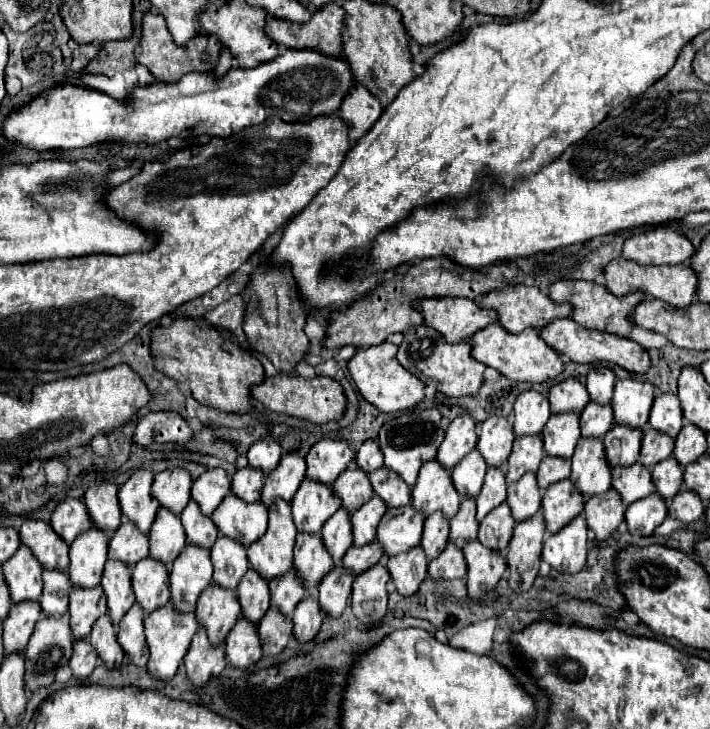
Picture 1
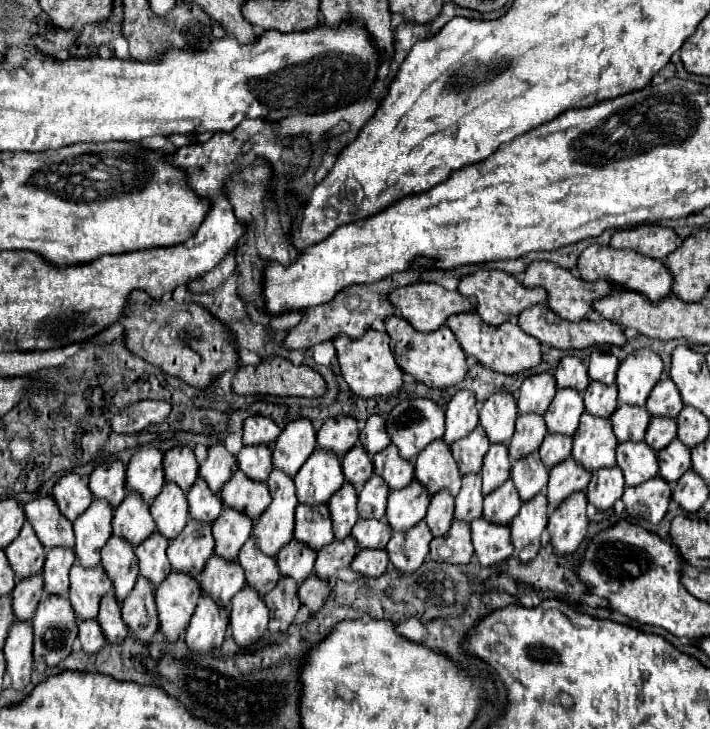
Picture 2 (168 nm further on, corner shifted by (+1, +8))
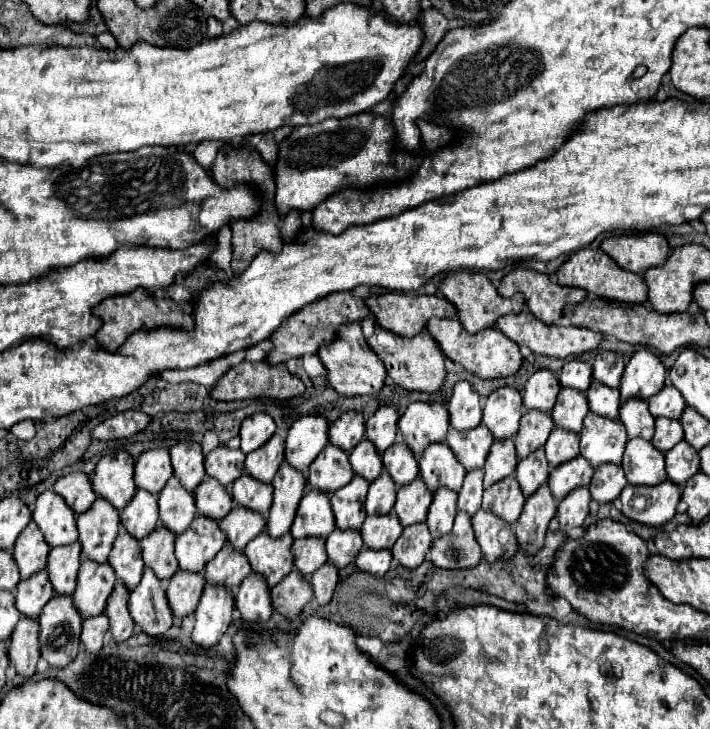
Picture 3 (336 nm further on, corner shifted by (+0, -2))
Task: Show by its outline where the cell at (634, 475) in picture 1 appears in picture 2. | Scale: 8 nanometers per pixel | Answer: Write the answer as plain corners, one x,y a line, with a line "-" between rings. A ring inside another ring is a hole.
642,440
642,442
622,442
616,448
618,466
624,472
626,486
638,486
650,478
658,476
658,458
656,452

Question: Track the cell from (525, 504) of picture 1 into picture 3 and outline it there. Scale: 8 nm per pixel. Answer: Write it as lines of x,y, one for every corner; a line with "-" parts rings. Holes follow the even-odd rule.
539,448
537,452
533,452
527,458
519,460
517,470
515,470
515,478
517,478
525,498
531,496
533,492
537,492
537,488
547,482
547,478
549,478
549,464
545,460
543,448

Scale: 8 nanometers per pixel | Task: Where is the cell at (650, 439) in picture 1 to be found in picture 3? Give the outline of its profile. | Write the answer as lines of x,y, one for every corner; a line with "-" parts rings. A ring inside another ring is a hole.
659,418
655,422
655,436
653,436
653,446
659,448
663,454
669,452
677,442
683,440
683,428
679,420
669,420
669,418

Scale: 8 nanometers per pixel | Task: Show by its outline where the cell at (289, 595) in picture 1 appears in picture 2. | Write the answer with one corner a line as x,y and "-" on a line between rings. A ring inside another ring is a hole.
292,538
284,546
284,550
278,552
276,558
278,558
280,574
290,576
300,584
300,582
304,582
304,578
308,578
312,574
312,566
316,562
316,550
304,546
302,542
296,542
296,538

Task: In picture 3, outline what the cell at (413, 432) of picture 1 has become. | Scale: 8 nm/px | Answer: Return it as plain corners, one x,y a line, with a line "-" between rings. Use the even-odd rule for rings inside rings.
413,402
399,418
401,440
419,458
427,446
443,442
449,430
449,414
441,404

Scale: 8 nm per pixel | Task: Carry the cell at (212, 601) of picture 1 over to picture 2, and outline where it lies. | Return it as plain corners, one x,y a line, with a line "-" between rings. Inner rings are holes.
212,554
200,572
200,586
202,590
218,604
218,606
228,606
232,596
244,588
246,578
244,570
238,564
238,560
226,560
216,554

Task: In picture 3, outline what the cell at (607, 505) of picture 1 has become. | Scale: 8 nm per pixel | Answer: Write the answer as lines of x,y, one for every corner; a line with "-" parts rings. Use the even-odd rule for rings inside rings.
603,464
595,468
595,476
591,480
591,498
599,504
609,504
615,498
619,498
621,490
625,488
627,480
621,466
615,464

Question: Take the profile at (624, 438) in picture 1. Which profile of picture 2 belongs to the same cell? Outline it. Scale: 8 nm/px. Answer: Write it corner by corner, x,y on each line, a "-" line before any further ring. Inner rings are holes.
620,406
610,416
610,422
614,426
614,434
618,442
626,440
644,440
644,432
650,422
650,414
644,406

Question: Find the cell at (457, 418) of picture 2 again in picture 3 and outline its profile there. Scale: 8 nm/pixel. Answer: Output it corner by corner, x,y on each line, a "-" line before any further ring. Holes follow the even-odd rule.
457,382
449,400
449,426
453,430
471,430
481,424
481,402
479,394
469,382

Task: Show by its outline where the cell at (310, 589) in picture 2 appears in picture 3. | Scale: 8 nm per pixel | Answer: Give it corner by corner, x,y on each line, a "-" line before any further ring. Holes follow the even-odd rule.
323,564
317,572
313,572
311,576
311,588
315,594
315,600
319,606
327,606
331,602
333,590
337,586
339,578
337,578
337,570
333,568
333,564

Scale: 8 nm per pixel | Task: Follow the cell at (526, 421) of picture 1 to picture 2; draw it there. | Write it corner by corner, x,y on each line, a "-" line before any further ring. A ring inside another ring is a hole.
550,372
530,374
520,388
518,408
520,412
536,412
544,414
556,394
556,380

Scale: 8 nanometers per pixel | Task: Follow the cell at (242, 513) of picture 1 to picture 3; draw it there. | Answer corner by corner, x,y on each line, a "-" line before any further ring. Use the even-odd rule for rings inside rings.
243,474
237,478
231,486
231,496
237,506
249,508
253,512
259,512
261,516
267,518
271,500
273,500
273,486
271,484
261,484
259,480
251,478
249,474

